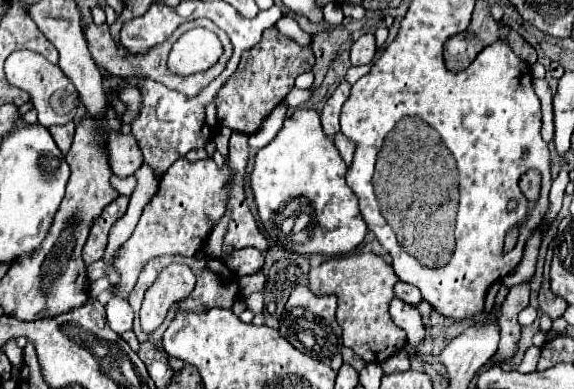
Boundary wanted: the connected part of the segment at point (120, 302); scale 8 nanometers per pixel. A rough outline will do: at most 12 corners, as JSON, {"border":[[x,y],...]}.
{"border":[[113,293],[105,305],[115,333],[133,329],[133,309]]}

